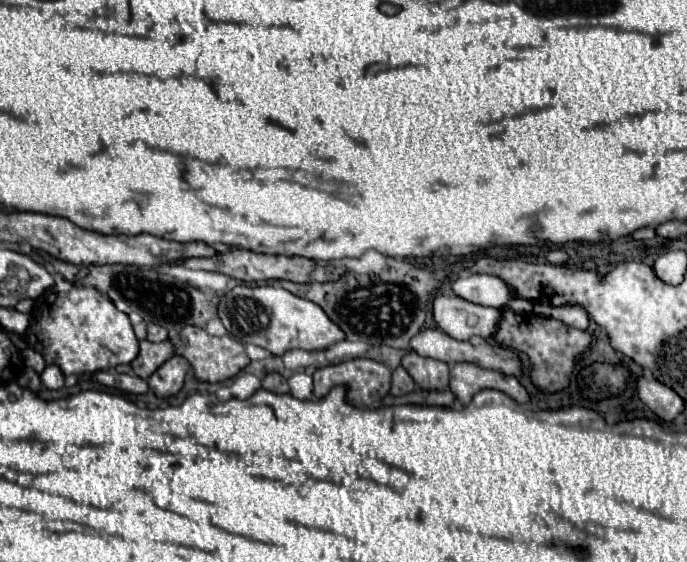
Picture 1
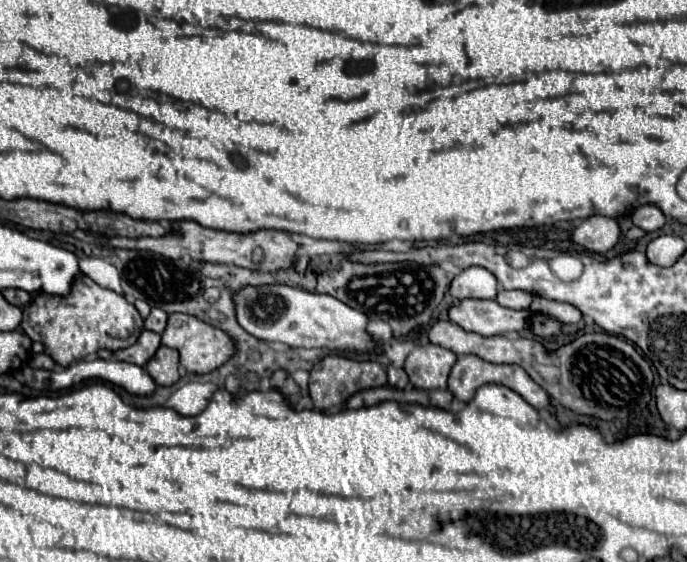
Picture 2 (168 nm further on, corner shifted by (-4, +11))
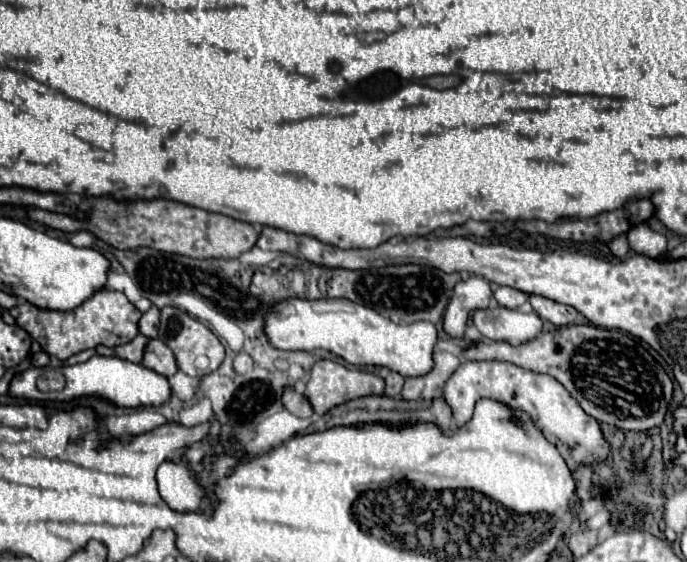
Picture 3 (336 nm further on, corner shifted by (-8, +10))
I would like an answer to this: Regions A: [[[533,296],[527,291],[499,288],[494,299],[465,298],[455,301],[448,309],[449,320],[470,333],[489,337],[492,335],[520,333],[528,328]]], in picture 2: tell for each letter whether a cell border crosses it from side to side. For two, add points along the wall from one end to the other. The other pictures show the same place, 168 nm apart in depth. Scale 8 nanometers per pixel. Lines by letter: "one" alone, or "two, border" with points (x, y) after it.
A: two, border (495, 300), (509, 308), (529, 310)

